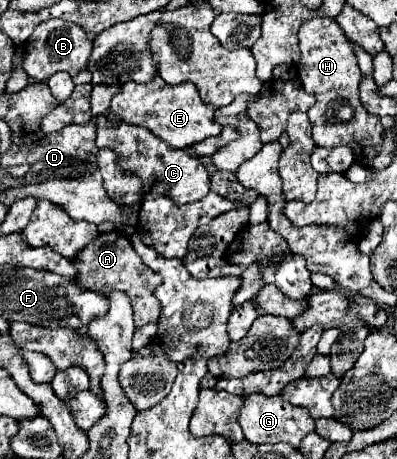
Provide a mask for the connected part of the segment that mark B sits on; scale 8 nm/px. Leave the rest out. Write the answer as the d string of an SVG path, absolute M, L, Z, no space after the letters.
M46 20L42 24L42 30L38 30L34 34L34 40L36 42L28 42L26 44L26 50L24 50L24 60L22 60L22 68L24 72L42 82L42 80L48 80L52 74L64 70L72 76L72 80L76 84L88 84L92 74L88 70L88 58L90 58L90 52L92 52L92 36L86 34L78 24L74 22L66 22L66 20Z

